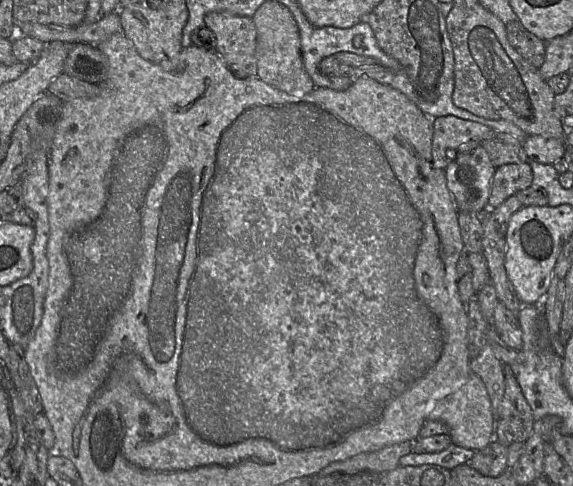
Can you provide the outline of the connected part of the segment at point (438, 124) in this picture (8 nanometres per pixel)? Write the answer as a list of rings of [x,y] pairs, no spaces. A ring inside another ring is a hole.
[[[454,115],[433,119],[433,165],[445,170],[460,154],[477,148],[491,128]]]

